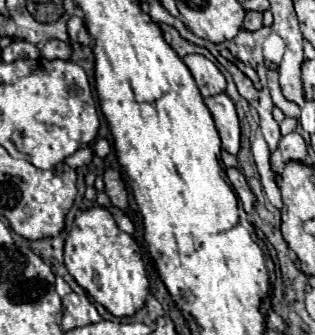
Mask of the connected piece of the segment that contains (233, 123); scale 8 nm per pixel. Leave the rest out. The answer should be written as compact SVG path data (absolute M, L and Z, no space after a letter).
M226 94L204 98L204 102L214 116L218 134L222 138L222 148L236 156L240 152L240 120L234 102Z

